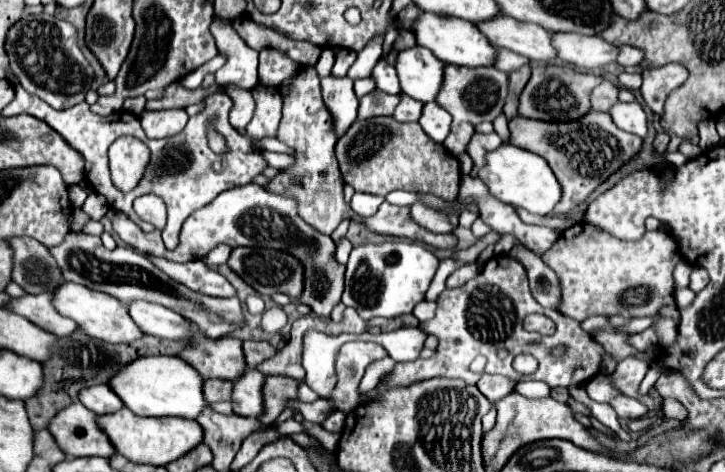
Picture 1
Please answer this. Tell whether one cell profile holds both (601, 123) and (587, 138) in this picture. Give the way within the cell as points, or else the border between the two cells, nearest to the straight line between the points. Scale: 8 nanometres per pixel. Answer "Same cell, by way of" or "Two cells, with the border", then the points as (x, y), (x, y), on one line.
Same cell, by way of (586, 123)

